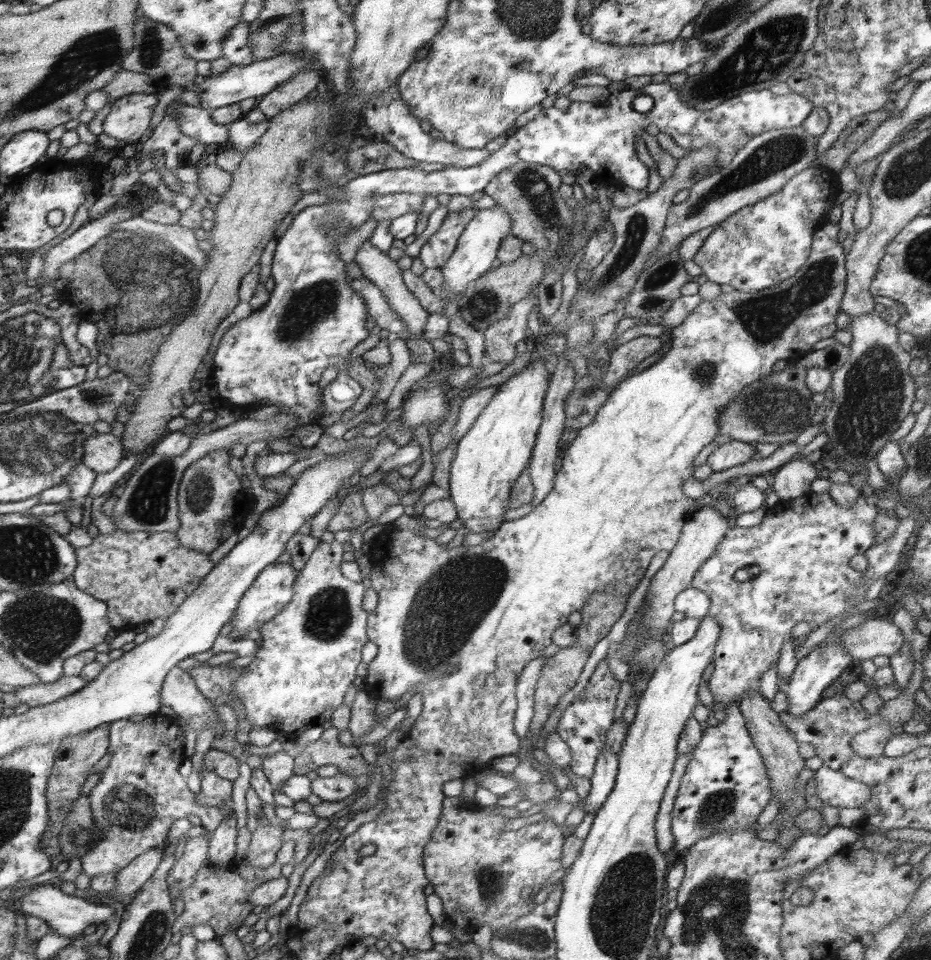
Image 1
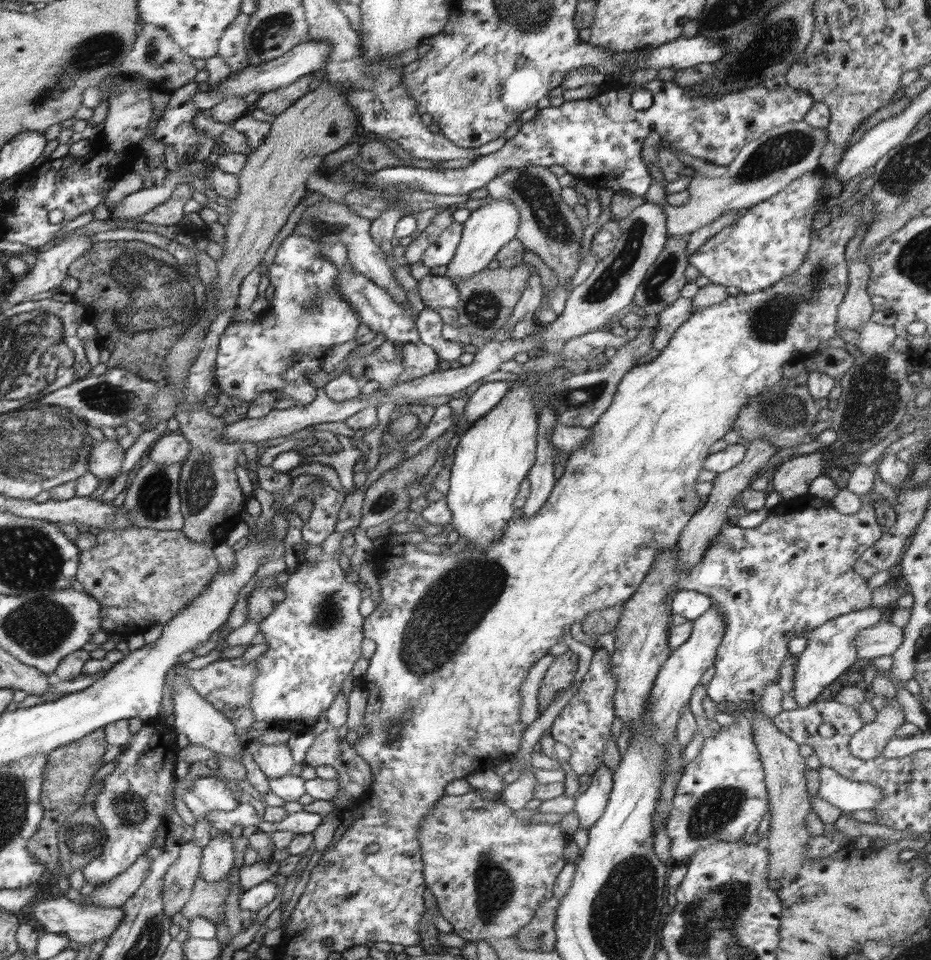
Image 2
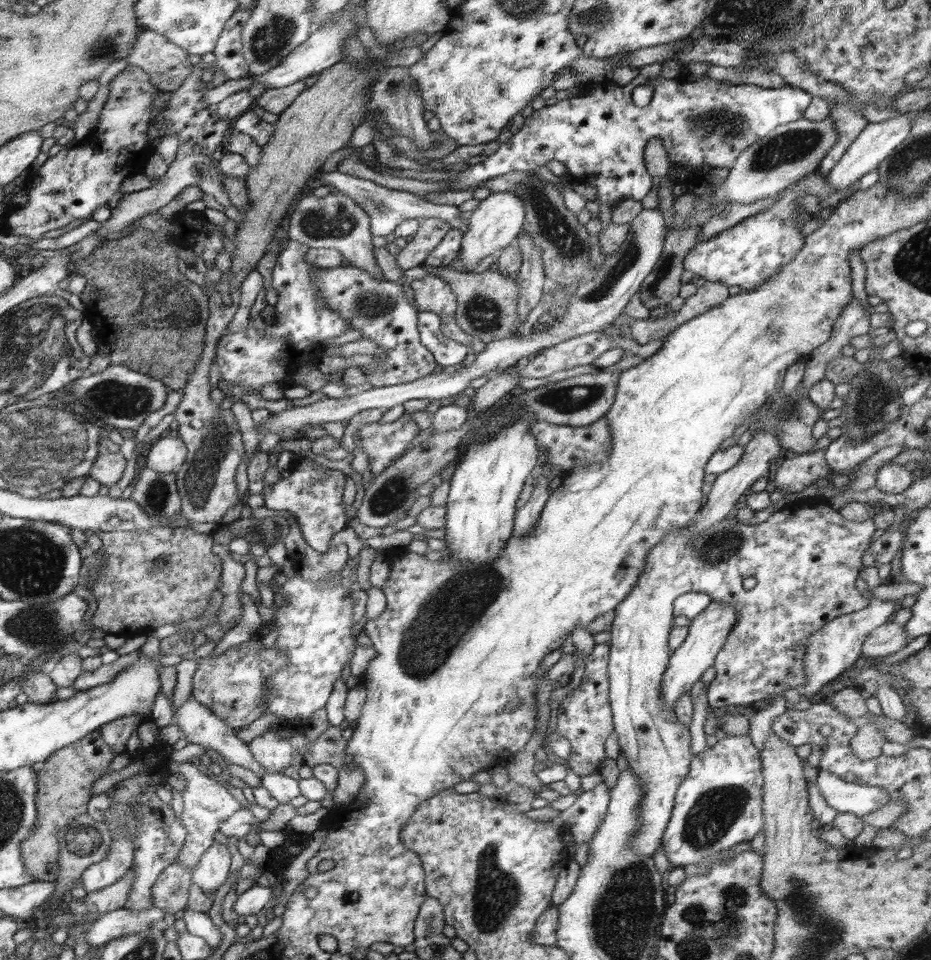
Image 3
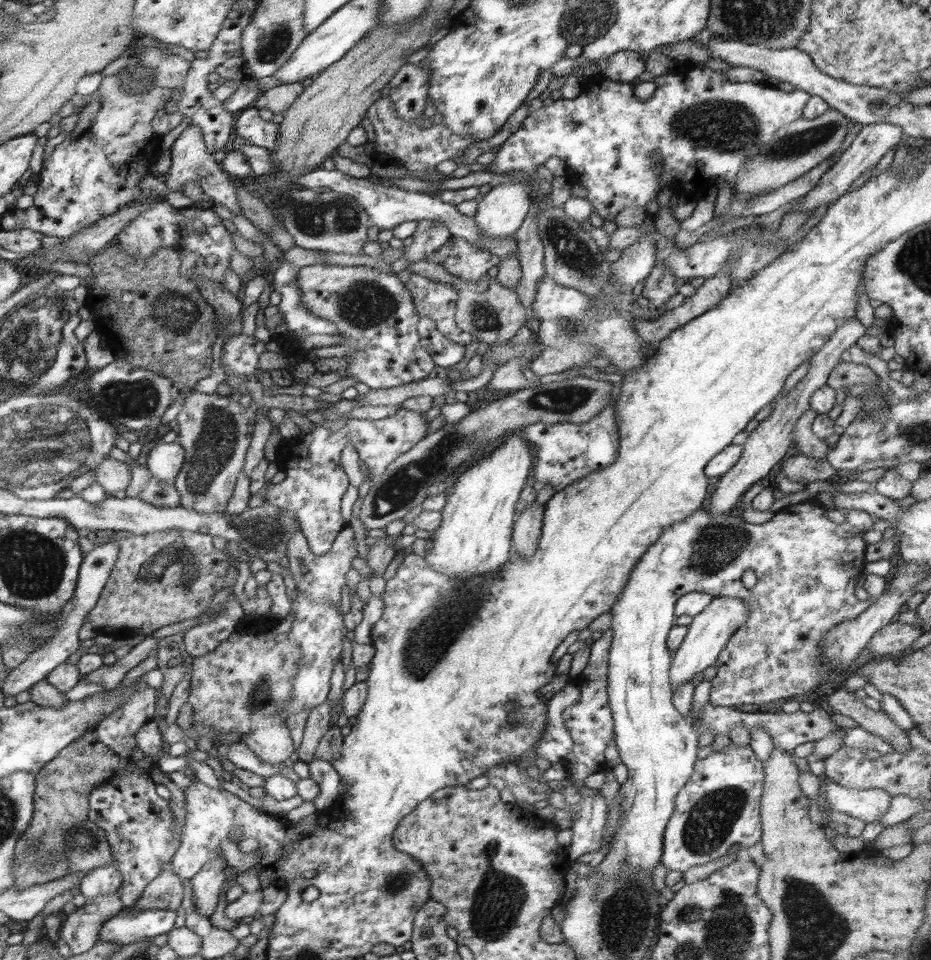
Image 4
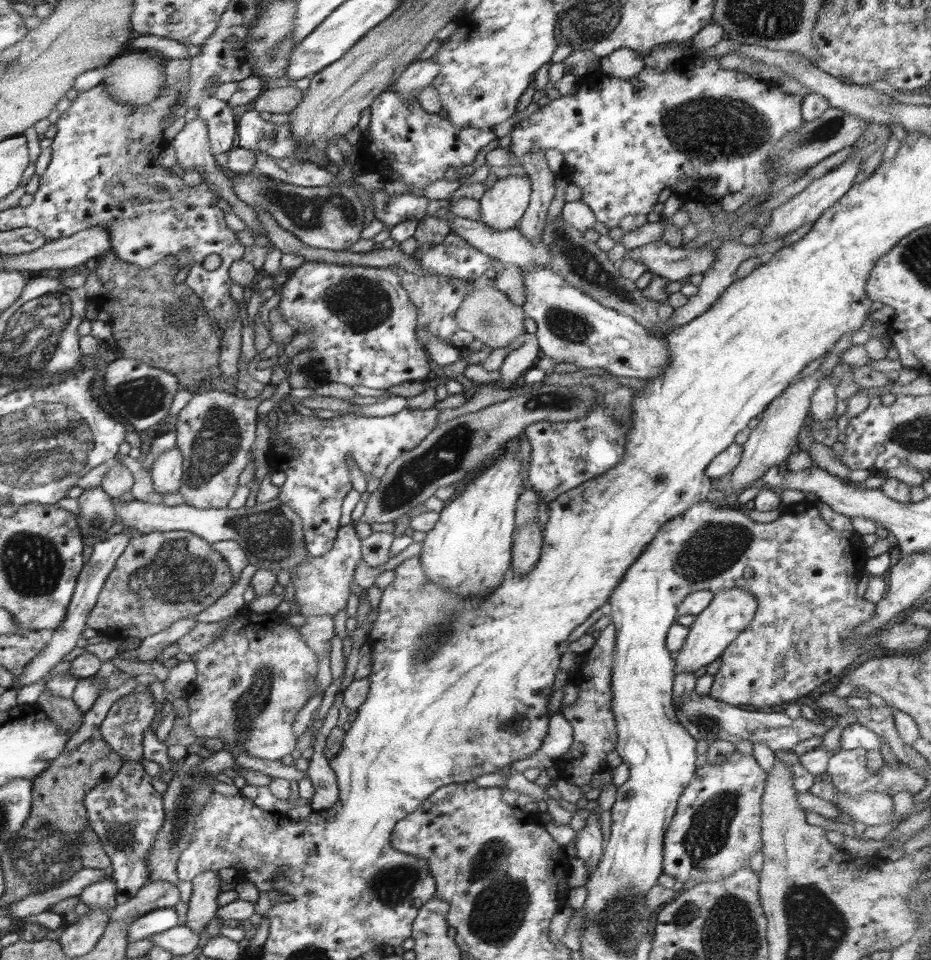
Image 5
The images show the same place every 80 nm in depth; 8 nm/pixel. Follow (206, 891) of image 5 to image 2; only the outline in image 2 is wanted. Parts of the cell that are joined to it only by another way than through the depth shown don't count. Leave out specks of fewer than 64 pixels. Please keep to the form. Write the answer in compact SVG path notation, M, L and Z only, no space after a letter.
M230 832L211 839L202 850L199 878L206 882L222 880L234 868L234 849Z

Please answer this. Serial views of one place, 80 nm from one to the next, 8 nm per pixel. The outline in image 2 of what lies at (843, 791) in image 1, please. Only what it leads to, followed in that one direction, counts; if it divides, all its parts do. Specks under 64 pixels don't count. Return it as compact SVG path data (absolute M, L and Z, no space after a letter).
M821 765L820 796L842 813L873 810L884 801L883 790L870 783L854 782L840 776L834 769Z

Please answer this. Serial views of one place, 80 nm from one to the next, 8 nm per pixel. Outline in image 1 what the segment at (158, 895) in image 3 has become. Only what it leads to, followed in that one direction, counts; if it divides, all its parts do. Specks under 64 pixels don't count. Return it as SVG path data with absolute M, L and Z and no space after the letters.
M196 835L188 838L182 856L175 861L167 874L167 885L180 891L190 886L198 869L207 860L208 847L207 836Z

